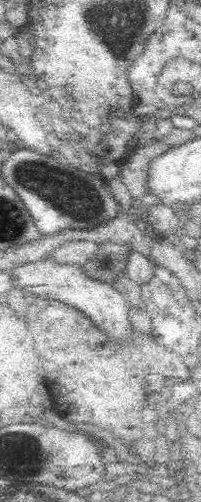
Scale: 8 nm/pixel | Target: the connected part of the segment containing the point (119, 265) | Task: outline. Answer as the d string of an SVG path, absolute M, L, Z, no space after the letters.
M98 242L90 260L80 268L90 280L113 287L120 277L127 276L128 263L134 253L148 257L147 252L137 250L133 244L127 242Z

